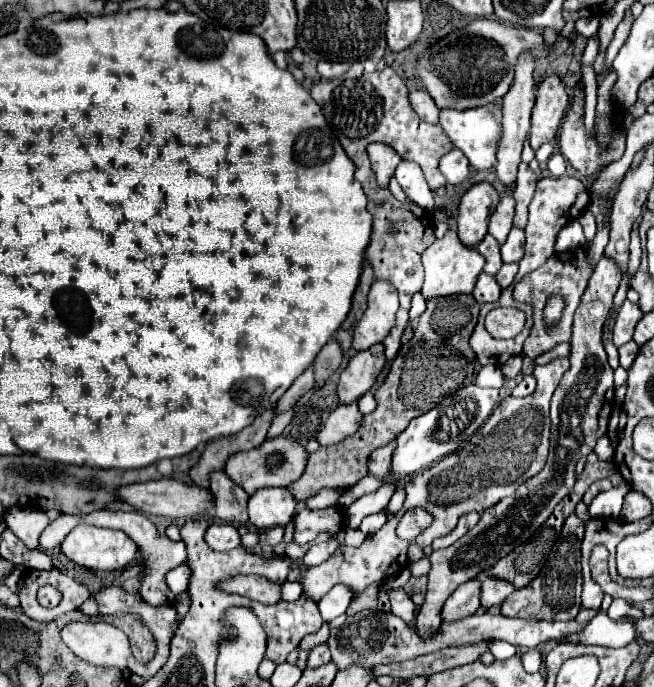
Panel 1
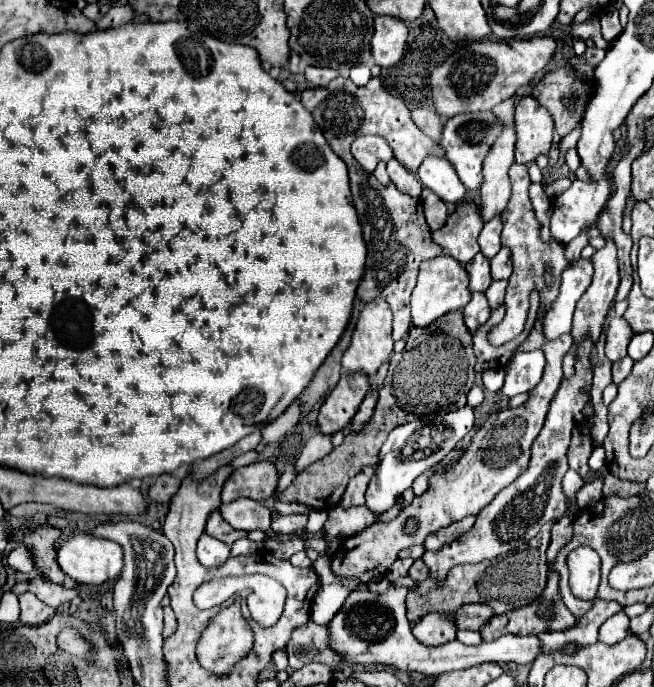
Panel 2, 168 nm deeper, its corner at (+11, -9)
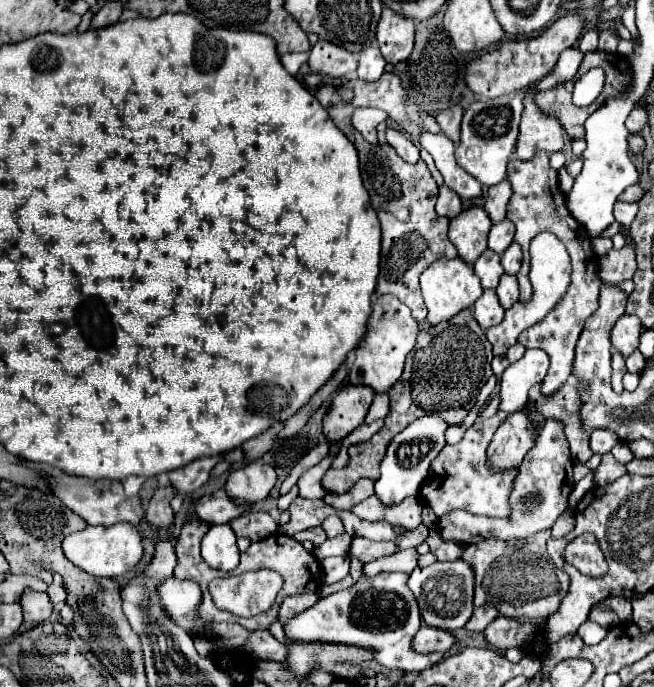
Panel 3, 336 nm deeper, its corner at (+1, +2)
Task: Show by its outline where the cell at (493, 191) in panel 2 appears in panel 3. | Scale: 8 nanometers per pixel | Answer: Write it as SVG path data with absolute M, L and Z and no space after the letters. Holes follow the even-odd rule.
M507 179L489 189L487 201L485 201L485 211L489 213L493 223L505 219L505 209L507 209L509 197L511 197L511 183Z

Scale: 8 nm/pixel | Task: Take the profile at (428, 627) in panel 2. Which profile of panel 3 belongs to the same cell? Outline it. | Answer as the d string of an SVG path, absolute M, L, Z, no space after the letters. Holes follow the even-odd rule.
M423 625L417 631L417 635L413 637L411 647L415 649L415 653L433 653L433 651L445 653L453 643L455 643L455 639L445 629L435 629L435 627Z

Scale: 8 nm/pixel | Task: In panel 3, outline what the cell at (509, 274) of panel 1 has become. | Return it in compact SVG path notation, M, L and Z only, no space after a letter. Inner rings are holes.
M503 275L497 287L497 297L503 309L509 309L513 303L519 301L519 287L517 287L517 277L513 275Z

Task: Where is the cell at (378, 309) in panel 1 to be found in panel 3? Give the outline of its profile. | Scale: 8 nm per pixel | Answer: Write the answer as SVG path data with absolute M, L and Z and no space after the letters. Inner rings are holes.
M395 295L377 297L377 301L373 303L367 335L363 343L357 347L357 359L349 373L349 383L367 385L375 393L387 393L391 385L397 383L397 379L401 377L405 359L409 351L415 347L417 333L419 333L419 323L411 317L411 309L407 309L407 305L403 305Z

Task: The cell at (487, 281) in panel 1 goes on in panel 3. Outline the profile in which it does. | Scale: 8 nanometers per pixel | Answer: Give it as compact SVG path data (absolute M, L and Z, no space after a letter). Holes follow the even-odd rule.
M491 289L483 291L483 295L473 305L473 315L475 315L477 323L483 329L489 329L493 325L499 325L503 321L503 313L505 313L505 309L499 305L497 295Z

